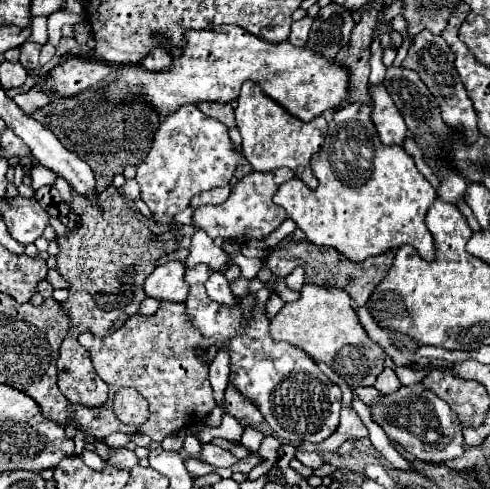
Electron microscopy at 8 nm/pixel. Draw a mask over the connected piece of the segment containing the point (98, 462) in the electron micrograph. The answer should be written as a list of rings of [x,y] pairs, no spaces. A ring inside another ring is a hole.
[[[85,450],[85,452],[81,454],[81,460],[83,460],[89,468],[105,468],[103,458],[101,458],[97,452],[93,452],[93,450]]]

